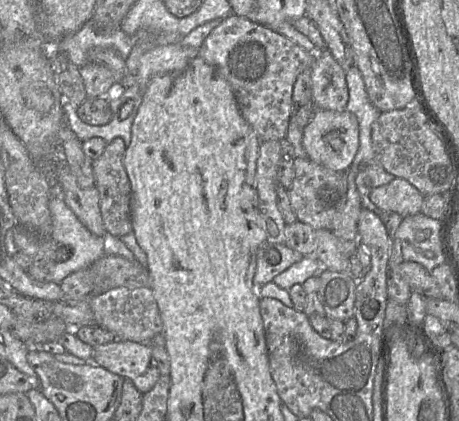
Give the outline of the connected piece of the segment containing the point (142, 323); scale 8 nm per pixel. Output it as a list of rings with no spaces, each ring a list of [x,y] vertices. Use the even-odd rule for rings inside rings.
[[[150,287],[110,289],[100,295],[92,295],[89,306],[95,325],[111,332],[115,339],[151,345],[151,340],[163,330],[158,305]]]

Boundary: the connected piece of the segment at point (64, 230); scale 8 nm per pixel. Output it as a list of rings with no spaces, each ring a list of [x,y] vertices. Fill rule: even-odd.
[[[53,194],[49,201],[52,218],[52,233],[49,239],[64,246],[69,251],[69,258],[64,262],[50,263],[43,268],[47,269],[51,282],[60,284],[71,273],[76,272],[104,255],[104,238],[89,231],[69,209],[59,194]]]

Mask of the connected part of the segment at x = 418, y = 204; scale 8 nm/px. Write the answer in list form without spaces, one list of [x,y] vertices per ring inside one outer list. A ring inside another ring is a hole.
[[[403,178],[372,188],[370,200],[381,210],[396,212],[403,217],[421,212],[424,196]]]

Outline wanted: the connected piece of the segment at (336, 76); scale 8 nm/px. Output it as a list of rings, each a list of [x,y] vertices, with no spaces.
[[[328,48],[316,53],[316,62],[311,69],[312,102],[318,110],[342,112],[348,102],[348,87],[345,70],[337,63]]]

